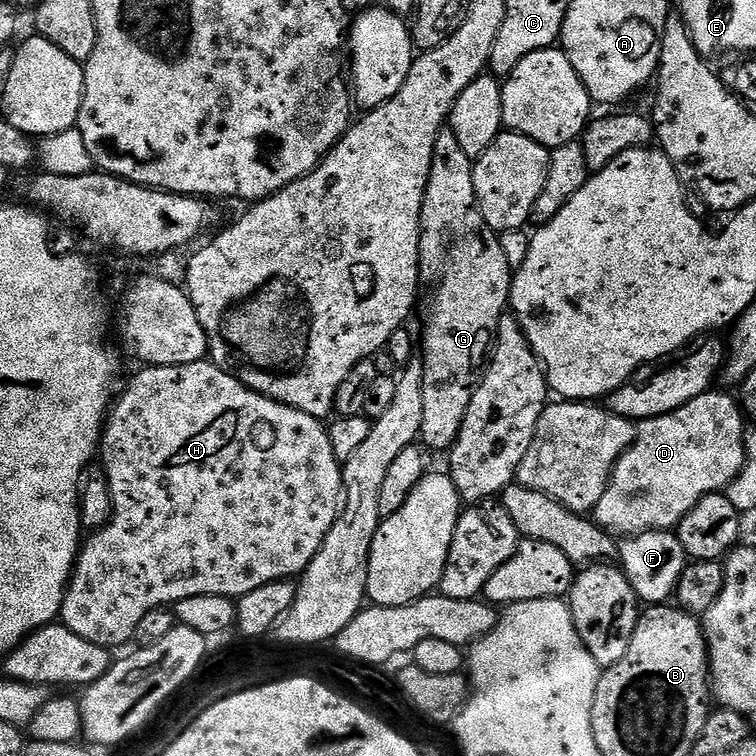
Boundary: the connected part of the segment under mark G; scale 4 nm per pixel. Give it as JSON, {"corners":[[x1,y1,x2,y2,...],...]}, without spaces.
{"corners":[[445,126,434,142,434,158,430,162,430,178,426,182,420,219,420,275,425,285,433,284,432,293,428,296,428,317,424,320,424,341,418,344,419,351,420,348,424,351,424,409,419,439,425,449,433,448,443,453,451,449,452,443,460,436,470,398,474,398,486,371,486,361,494,347,498,322,509,311,514,264,508,261,500,240,497,233,486,227,476,207,473,157,462,150,452,127]]}

